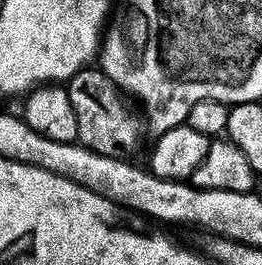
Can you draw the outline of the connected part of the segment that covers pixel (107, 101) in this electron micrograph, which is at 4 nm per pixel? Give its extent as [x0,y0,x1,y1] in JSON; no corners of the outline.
[65,68,139,159]

